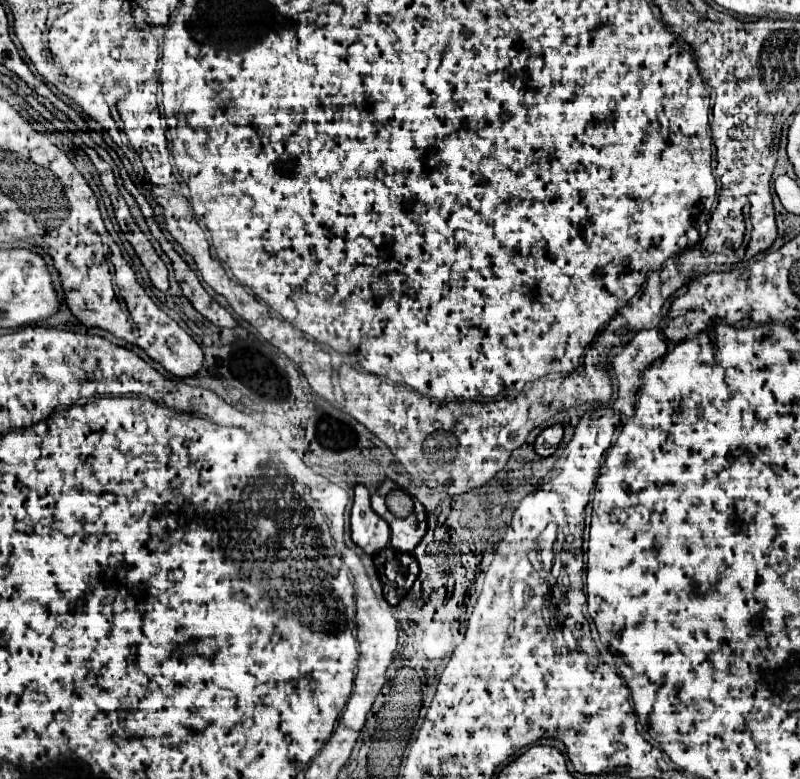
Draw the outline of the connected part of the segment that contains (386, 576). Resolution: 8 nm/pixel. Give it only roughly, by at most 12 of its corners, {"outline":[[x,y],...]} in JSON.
{"outline":[[391,546],[373,556],[383,596],[397,606],[411,590],[419,564]]}

